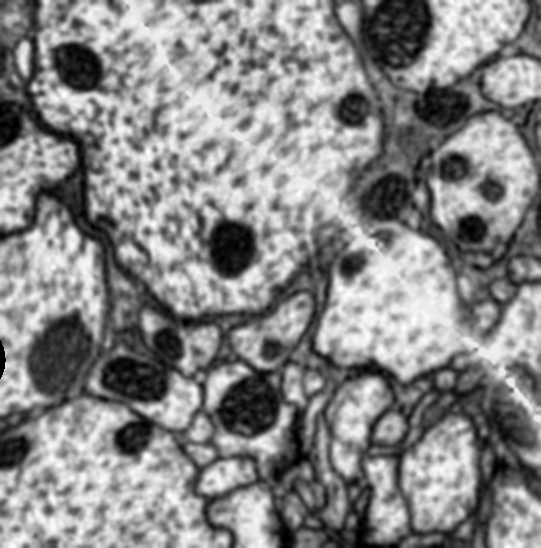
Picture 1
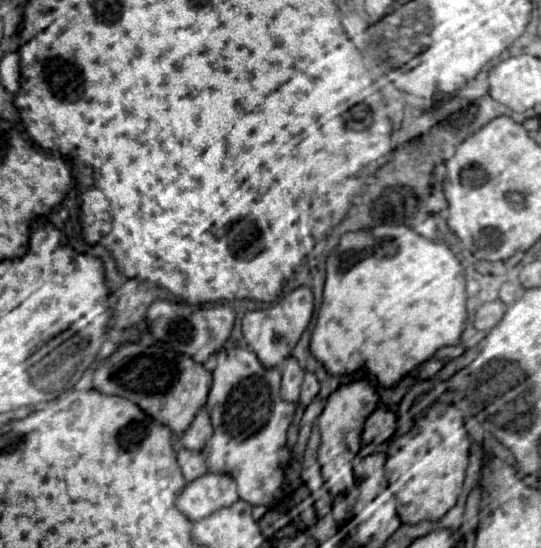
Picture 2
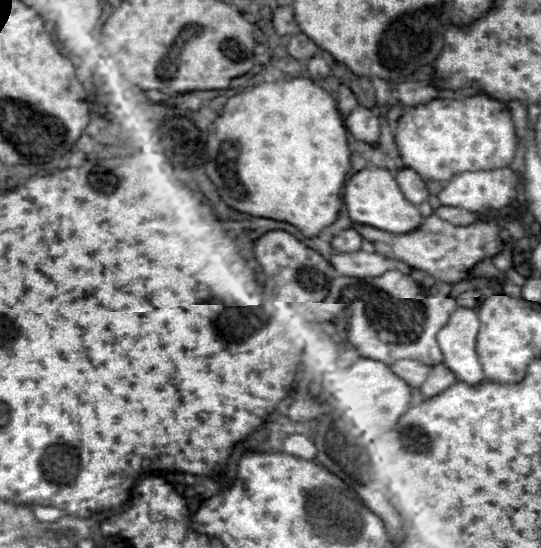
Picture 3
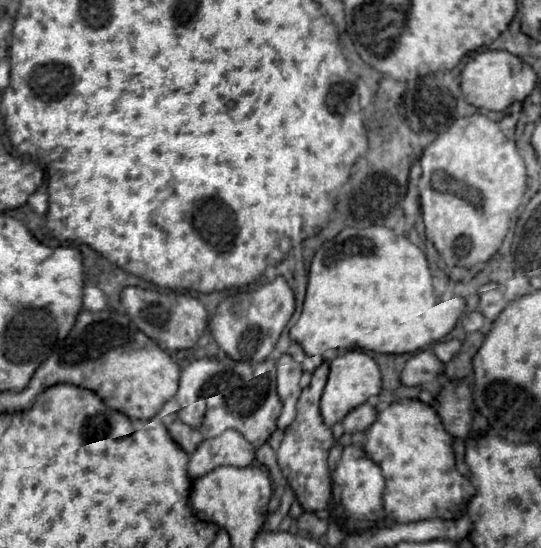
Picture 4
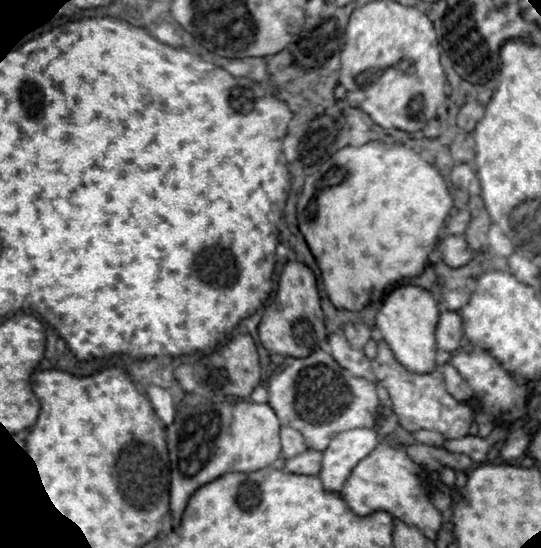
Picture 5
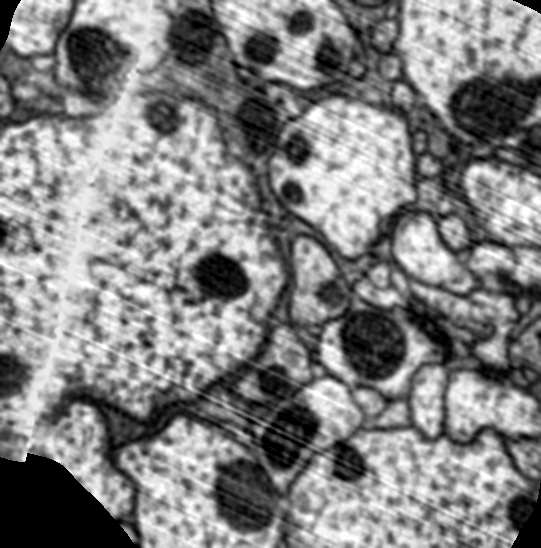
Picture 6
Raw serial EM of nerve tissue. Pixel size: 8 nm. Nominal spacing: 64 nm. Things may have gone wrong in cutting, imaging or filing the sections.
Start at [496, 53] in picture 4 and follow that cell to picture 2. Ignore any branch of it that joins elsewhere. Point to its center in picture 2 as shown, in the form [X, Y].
[519, 83]

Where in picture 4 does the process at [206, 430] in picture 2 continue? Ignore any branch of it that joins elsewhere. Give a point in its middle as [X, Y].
[193, 415]

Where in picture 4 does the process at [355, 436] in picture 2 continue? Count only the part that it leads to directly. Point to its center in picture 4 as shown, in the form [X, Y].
[354, 378]

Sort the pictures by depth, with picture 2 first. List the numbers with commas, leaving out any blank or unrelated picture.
2, 1, 6, 5, 3, 4

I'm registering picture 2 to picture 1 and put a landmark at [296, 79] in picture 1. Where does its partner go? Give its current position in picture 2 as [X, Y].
[298, 86]

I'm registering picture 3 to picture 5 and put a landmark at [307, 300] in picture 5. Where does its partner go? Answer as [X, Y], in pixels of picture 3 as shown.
[294, 251]

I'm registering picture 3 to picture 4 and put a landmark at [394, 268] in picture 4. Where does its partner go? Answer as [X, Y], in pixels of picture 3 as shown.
[248, 123]

